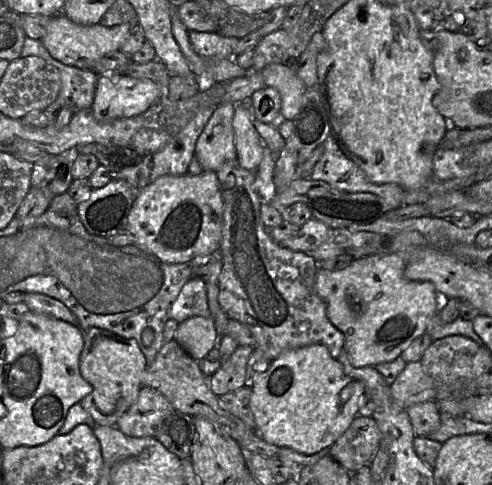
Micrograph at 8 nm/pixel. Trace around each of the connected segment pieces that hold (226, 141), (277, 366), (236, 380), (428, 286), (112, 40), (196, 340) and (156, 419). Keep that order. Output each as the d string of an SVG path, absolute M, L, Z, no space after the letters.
M222 103L197 139L194 157L204 171L218 171L225 162L236 159L234 114L234 103Z
M322 344L292 349L274 359L268 370L254 381L250 408L256 422L256 433L267 443L280 448L290 448L305 455L329 449L349 428L359 415L365 386L347 376L342 364Z
M239 345L210 377L210 387L218 397L245 386L248 361L254 351L250 345Z
M397 253L373 254L358 259L352 259L350 264L341 270L326 270L318 265L315 289L317 294L326 304L326 314L331 323L344 335L344 351L350 364L356 368L372 366L390 362L400 357L401 353L410 345L418 336L427 331L430 327L431 319L438 312L438 292L434 284L430 281L411 281L405 278L404 269L406 260Z
M63 14L51 18L46 33L40 39L50 55L66 65L91 70L94 63L106 54L120 50L131 30L131 24L123 23L105 27L100 23L81 25Z
M193 316L179 324L174 339L194 360L204 359L214 348L219 348L221 336L212 317Z
M143 386L133 405L118 419L116 427L127 436L155 437L166 417L176 411L158 390Z

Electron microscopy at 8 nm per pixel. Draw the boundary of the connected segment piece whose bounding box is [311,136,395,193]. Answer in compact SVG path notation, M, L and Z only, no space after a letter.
M333 136L322 144L323 153L315 164L311 178L327 182L332 187L352 193L372 193L368 187L390 186L395 183L372 182L363 170L339 148Z

